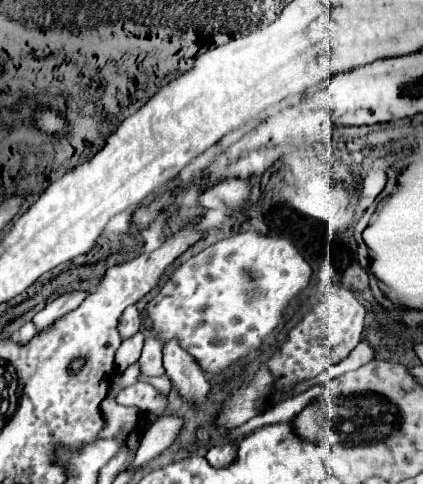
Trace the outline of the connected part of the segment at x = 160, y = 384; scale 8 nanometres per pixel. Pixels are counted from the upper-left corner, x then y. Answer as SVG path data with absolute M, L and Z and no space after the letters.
M138 376L140 380L146 380L146 382L150 382L162 396L168 396L170 394L170 388L172 388L172 384L170 384L170 380L166 378L166 376L158 376L158 378L142 378L142 376Z

